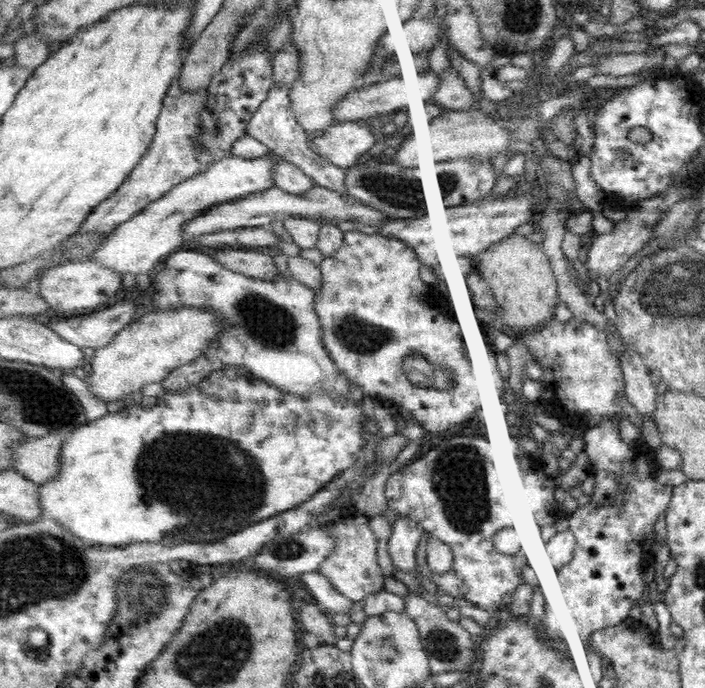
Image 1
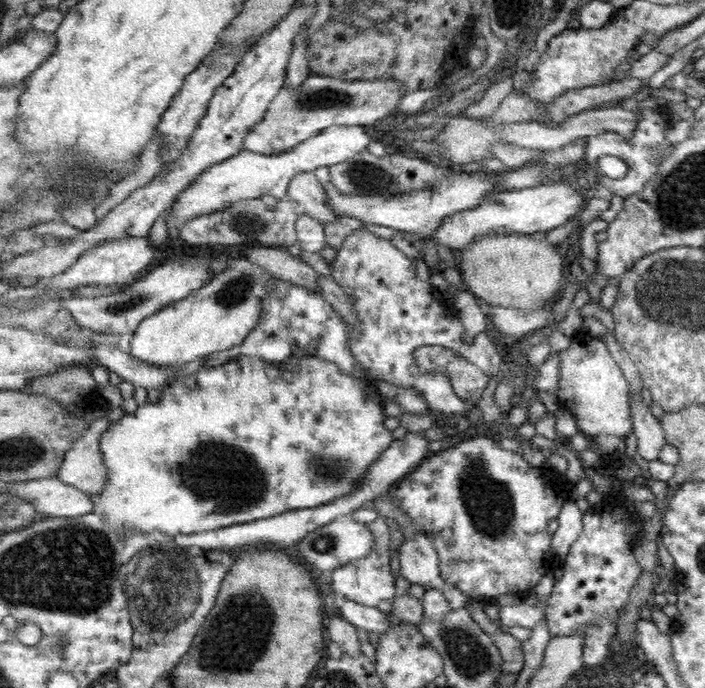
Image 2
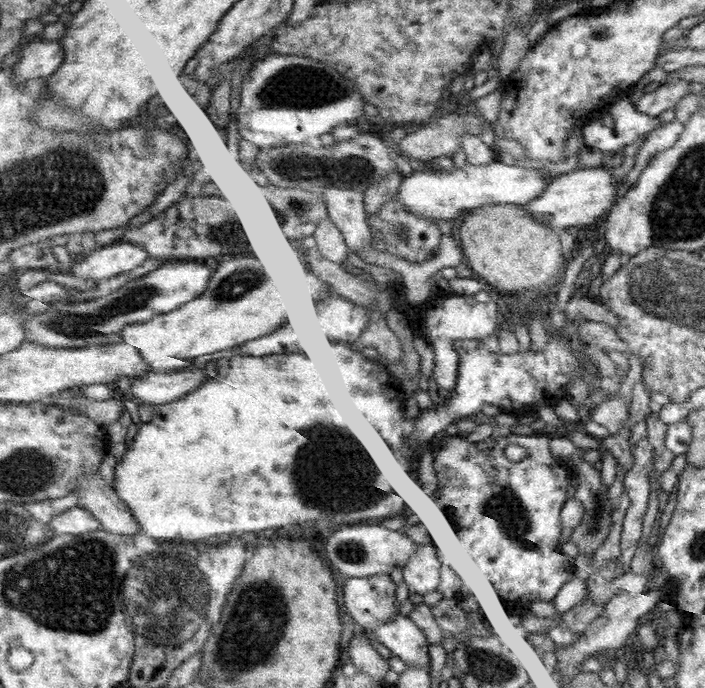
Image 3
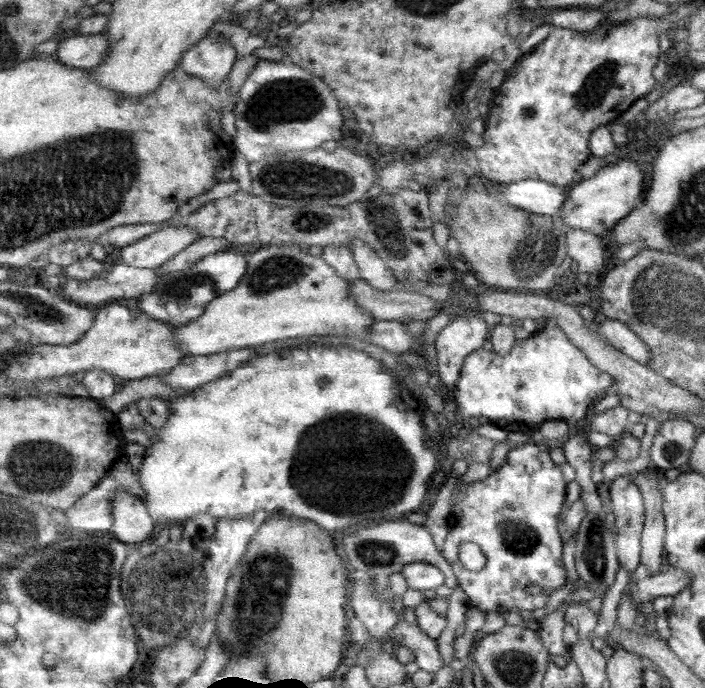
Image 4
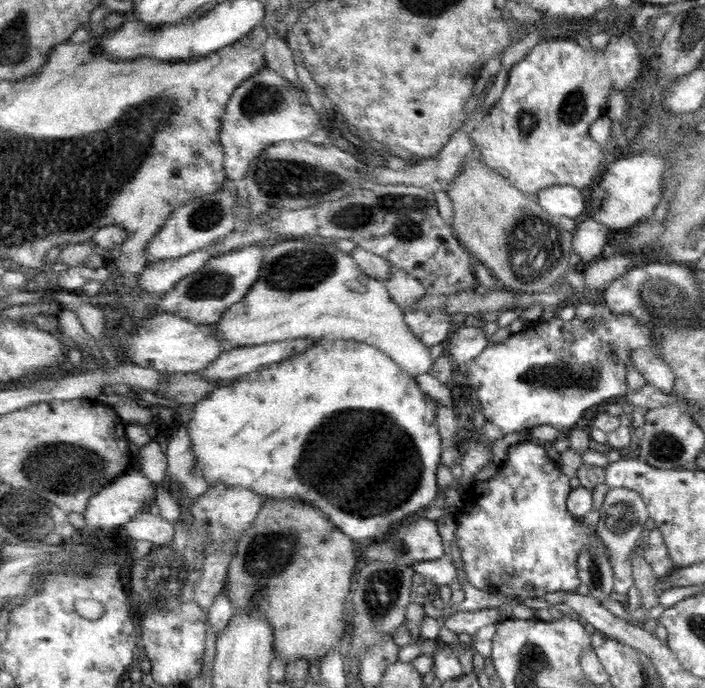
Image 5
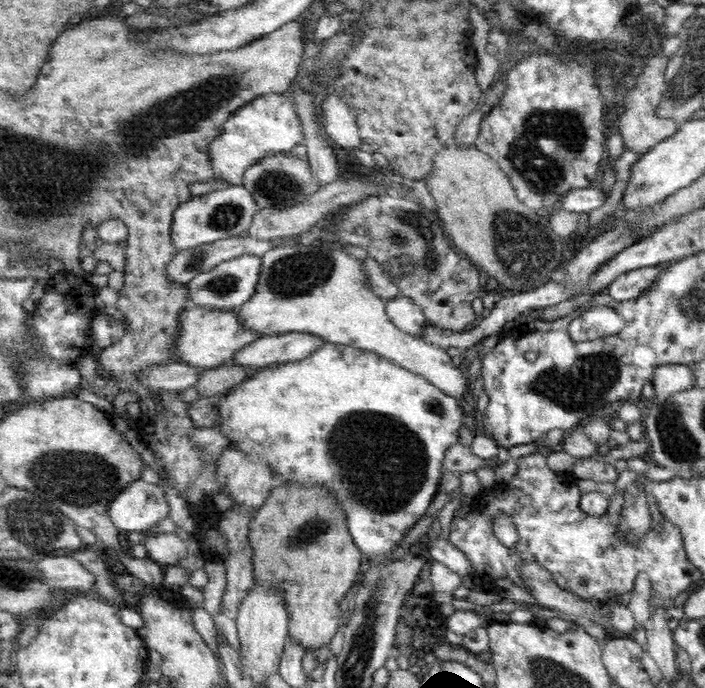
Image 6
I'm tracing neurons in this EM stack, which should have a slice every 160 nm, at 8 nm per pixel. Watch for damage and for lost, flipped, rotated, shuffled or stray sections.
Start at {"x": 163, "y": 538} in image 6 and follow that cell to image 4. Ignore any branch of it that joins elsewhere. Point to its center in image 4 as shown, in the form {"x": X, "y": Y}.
{"x": 133, "y": 523}

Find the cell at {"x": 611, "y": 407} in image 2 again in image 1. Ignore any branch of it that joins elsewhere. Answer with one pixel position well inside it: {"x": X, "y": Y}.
{"x": 581, "y": 381}

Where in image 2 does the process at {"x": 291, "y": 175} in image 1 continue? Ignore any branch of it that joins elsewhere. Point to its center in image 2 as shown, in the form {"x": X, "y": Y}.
{"x": 305, "y": 190}

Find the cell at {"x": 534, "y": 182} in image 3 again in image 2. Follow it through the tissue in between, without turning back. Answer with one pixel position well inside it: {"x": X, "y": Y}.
{"x": 425, "y": 213}

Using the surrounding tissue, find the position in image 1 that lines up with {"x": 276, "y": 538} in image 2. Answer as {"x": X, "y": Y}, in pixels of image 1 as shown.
{"x": 266, "y": 545}

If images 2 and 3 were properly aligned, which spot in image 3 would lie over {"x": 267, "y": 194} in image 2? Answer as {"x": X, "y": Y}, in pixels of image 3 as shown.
{"x": 271, "y": 184}

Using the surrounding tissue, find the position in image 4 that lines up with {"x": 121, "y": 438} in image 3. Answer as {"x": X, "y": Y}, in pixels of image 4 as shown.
{"x": 120, "y": 430}

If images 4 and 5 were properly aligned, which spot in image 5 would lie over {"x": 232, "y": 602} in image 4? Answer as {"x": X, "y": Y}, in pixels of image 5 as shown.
{"x": 226, "y": 593}

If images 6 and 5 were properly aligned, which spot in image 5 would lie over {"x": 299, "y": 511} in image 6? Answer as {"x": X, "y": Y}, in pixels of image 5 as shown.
{"x": 295, "y": 511}

